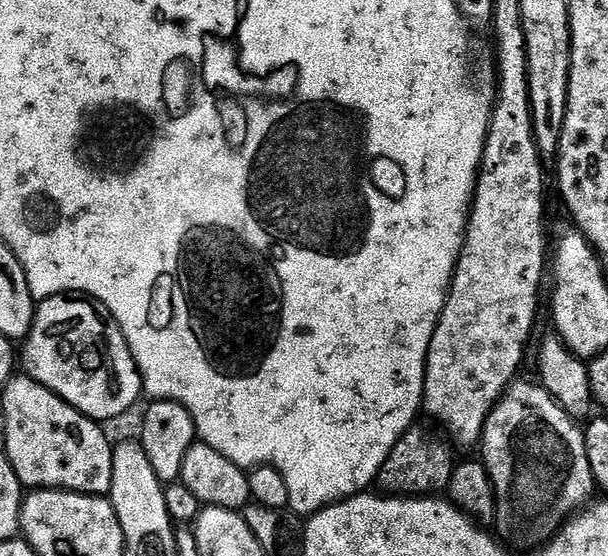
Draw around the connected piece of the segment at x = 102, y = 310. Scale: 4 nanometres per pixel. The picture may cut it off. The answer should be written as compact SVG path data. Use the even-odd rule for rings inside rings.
M65 292L43 299L22 346L23 373L27 377L101 424L107 423L107 418L122 417L142 398L134 356L112 313L95 298Z

